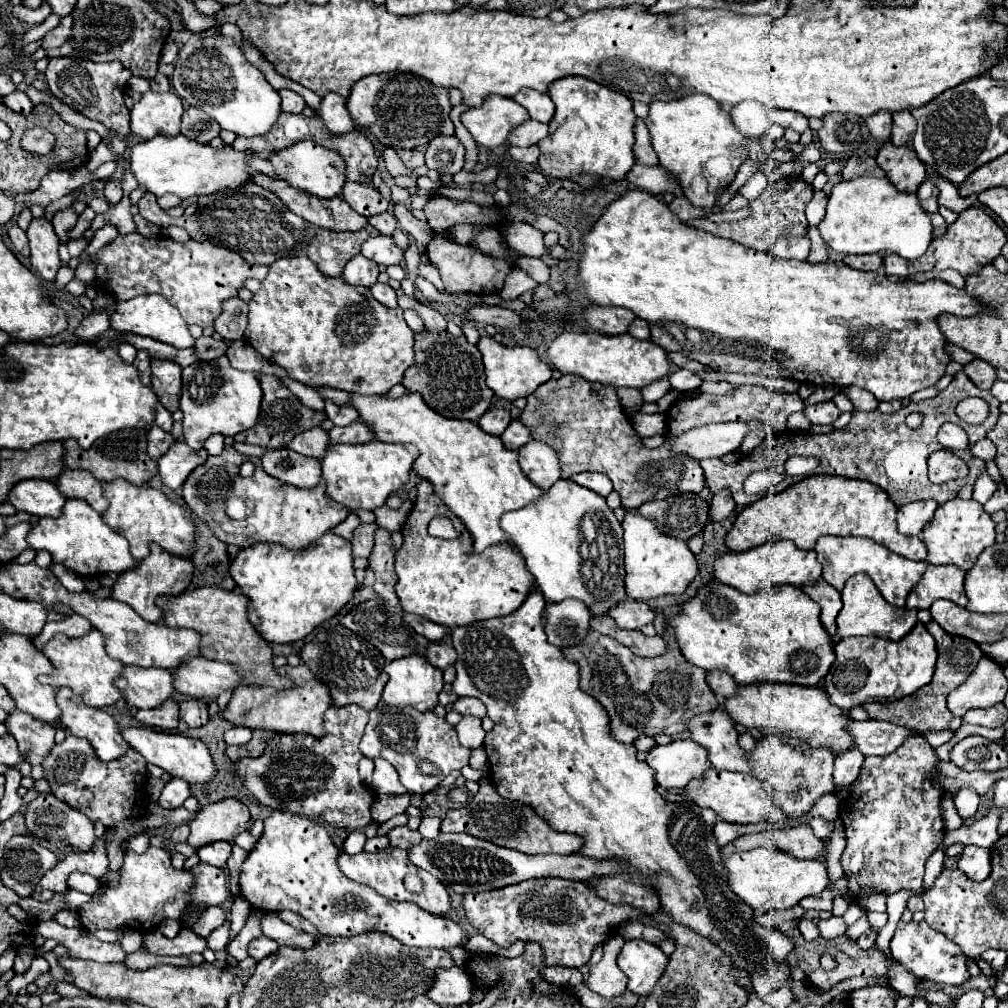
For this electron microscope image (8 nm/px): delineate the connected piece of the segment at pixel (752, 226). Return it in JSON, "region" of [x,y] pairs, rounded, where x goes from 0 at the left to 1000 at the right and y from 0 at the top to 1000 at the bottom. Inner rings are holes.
{"region":[[[783,175],[783,177],[771,179],[753,196],[743,200],[745,210],[737,218],[709,222],[709,220],[703,220],[701,216],[693,216],[693,218],[684,218],[682,222],[691,226],[691,228],[703,230],[707,234],[723,236],[723,238],[733,240],[741,246],[761,250],[773,238],[773,234],[799,234],[799,230],[801,230],[799,204],[805,200],[805,196],[807,196],[807,185],[803,181],[799,181],[797,177],[793,177],[793,175]]]}

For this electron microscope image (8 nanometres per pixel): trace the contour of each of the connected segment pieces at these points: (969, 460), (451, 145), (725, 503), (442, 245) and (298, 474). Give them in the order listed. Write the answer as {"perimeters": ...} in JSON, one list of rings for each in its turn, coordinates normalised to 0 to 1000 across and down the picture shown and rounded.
{"perimeters":[[[[959,444],[959,446],[947,446],[947,450],[953,452],[953,456],[961,462],[961,472],[957,474],[957,476],[961,476],[961,480],[967,480],[967,476],[969,476],[975,468],[979,468],[979,462],[977,462],[975,458],[971,458],[969,454],[965,454],[963,448],[961,448],[961,444]]],[[[434,135],[422,151],[422,163],[436,173],[453,173],[459,167],[461,147],[451,135]]],[[[715,486],[711,490],[707,490],[705,494],[705,506],[703,512],[707,518],[719,518],[727,508],[729,508],[729,496],[725,494],[723,486]]],[[[432,234],[424,242],[424,256],[426,260],[436,268],[438,278],[441,282],[441,290],[467,290],[467,292],[495,292],[499,288],[501,274],[507,268],[505,258],[493,258],[487,254],[477,252],[469,244],[457,244],[451,242],[439,234]]],[[[287,444],[279,446],[263,446],[259,452],[261,466],[275,476],[295,482],[295,484],[311,484],[318,478],[318,460],[314,454],[307,454],[295,450]]]]}

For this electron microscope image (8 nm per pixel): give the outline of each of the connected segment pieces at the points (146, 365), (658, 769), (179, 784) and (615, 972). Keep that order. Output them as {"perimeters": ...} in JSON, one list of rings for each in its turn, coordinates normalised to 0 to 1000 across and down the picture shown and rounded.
{"perimeters":[[[[146,347],[136,349],[136,355],[134,355],[132,363],[138,367],[138,373],[140,373],[142,381],[148,381],[150,379],[150,355],[148,355]]],[[[670,734],[662,740],[650,740],[642,750],[642,758],[650,762],[650,776],[658,782],[680,782],[705,760],[701,744],[688,734]]],[[[170,772],[164,778],[164,782],[162,782],[160,790],[158,790],[158,800],[162,800],[162,802],[178,802],[178,800],[182,800],[182,796],[188,790],[189,790],[188,788],[188,778],[178,774],[178,772]]],[[[608,927],[598,937],[598,952],[592,958],[586,958],[584,962],[586,968],[582,972],[582,978],[600,992],[608,992],[622,984],[622,970],[614,962],[611,953],[619,935],[614,927]]]]}

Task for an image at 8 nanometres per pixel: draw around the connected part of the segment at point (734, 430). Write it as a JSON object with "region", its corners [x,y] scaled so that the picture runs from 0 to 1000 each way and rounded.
{"region":[[[739,419],[703,421],[703,423],[695,423],[680,429],[668,438],[668,444],[689,456],[715,454],[719,450],[731,448],[737,435],[743,429],[745,429],[745,421],[739,421]]]}

